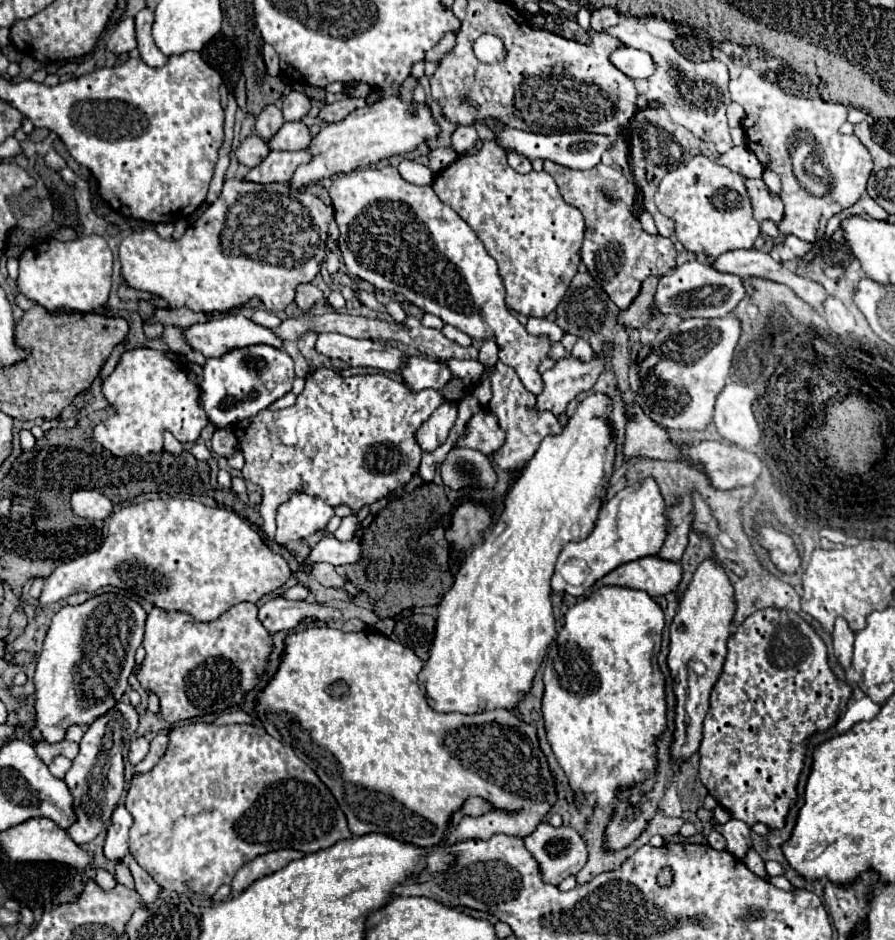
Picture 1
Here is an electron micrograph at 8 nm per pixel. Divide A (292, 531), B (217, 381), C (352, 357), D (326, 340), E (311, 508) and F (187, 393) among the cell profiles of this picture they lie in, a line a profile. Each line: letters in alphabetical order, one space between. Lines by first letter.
A E
B
C D
F

